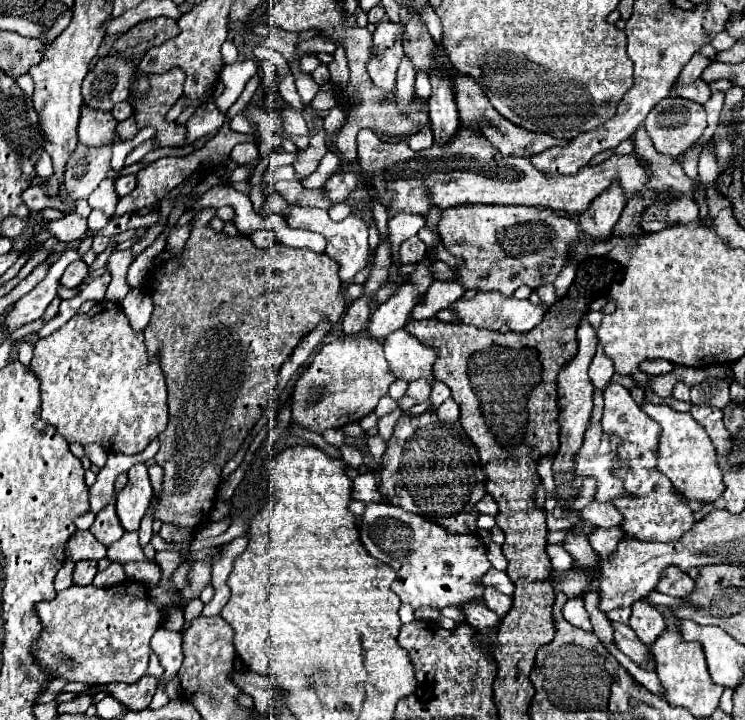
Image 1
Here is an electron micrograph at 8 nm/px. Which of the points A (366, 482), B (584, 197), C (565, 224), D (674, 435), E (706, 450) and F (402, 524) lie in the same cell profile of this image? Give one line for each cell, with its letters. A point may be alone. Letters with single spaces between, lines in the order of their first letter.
A
B
C
D E
F

